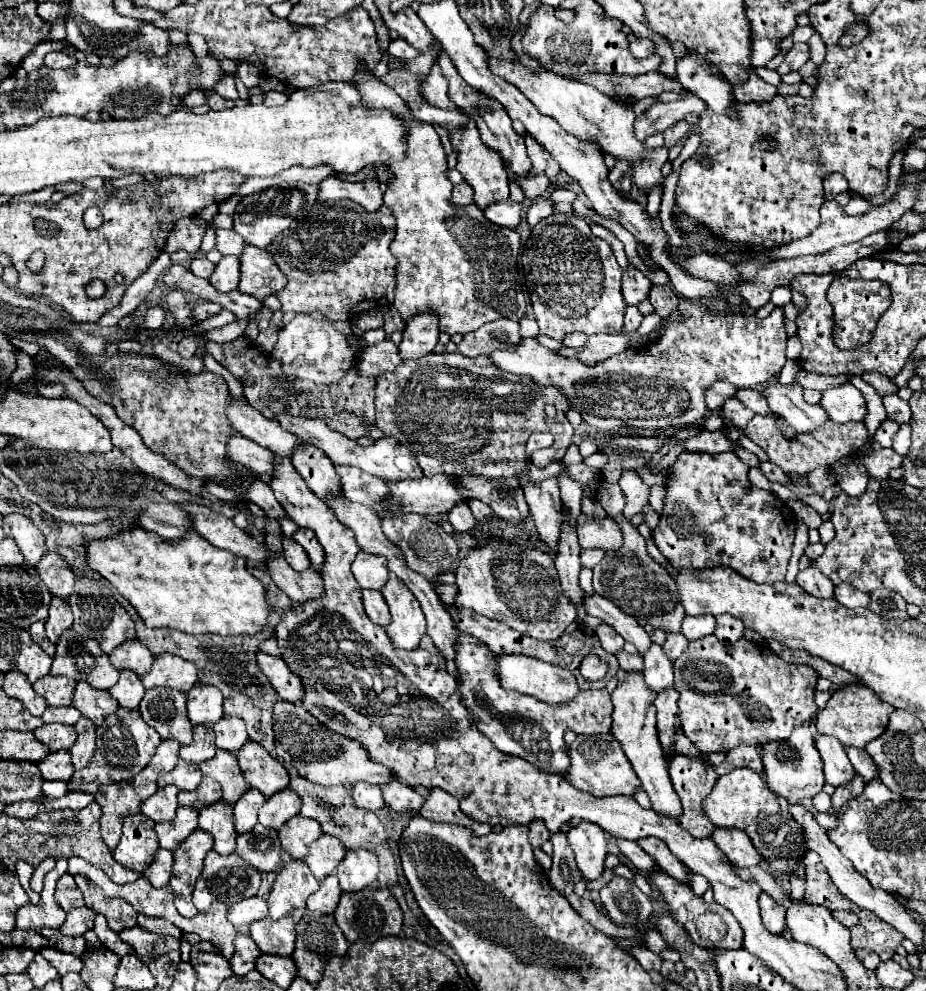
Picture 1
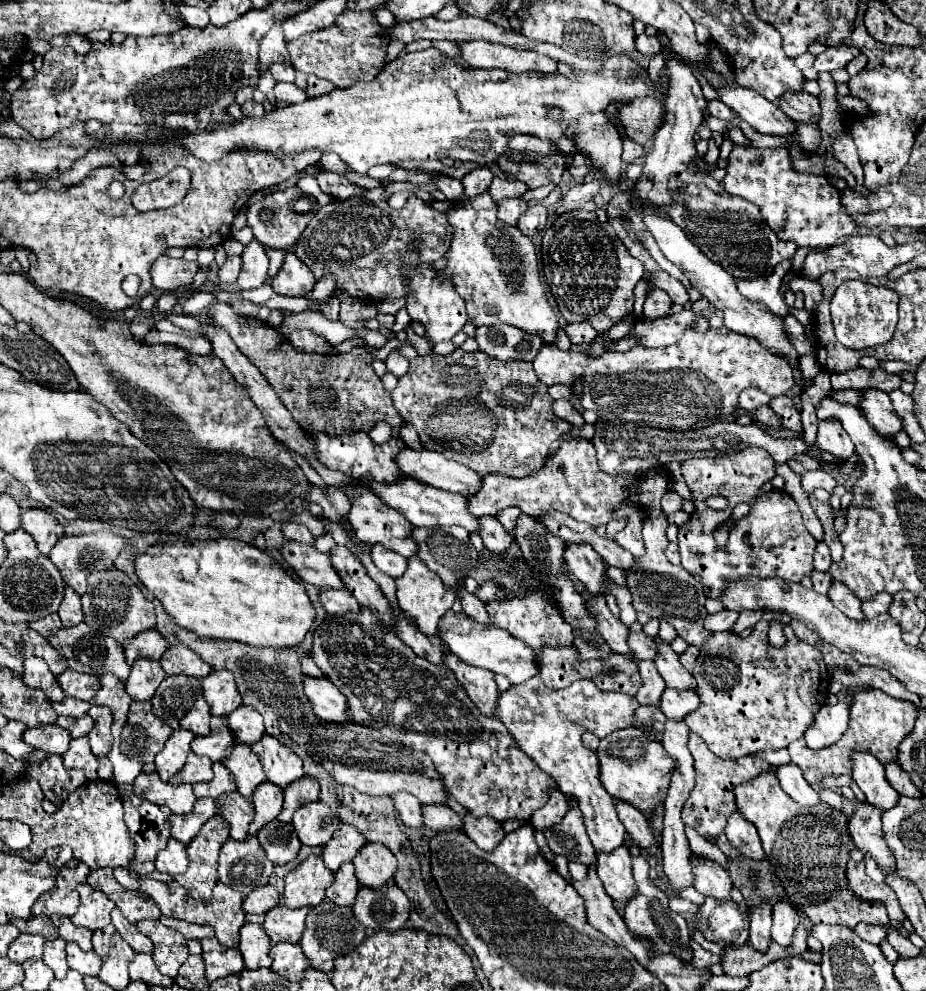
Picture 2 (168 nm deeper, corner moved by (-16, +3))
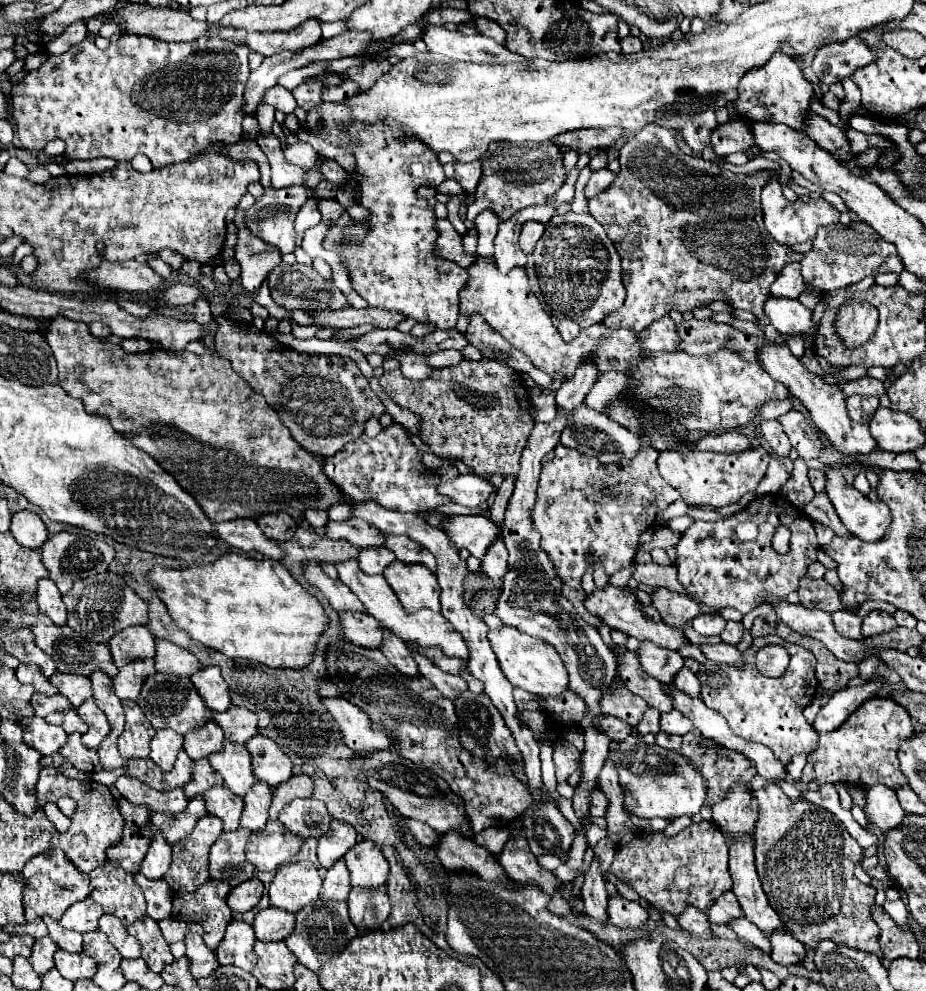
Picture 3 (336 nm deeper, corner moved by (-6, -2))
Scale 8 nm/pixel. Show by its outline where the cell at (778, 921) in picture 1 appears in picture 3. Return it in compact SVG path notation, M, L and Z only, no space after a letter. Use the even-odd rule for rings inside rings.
M778 928L778 932L774 932L774 936L768 936L768 940L770 940L770 948L772 948L770 956L778 964L784 964L784 966L798 964L806 956L804 944L794 940L794 936L790 936L790 932L784 928Z

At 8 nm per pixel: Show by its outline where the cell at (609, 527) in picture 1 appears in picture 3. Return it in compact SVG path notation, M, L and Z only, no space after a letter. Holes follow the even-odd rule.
M562 444L554 448L554 454L554 460L572 460L572 474L564 464L554 466L556 462L548 462L542 466L532 524L542 534L542 548L552 558L562 582L580 588L580 578L586 572L586 552L602 560L610 576L630 566L637 553L638 534L650 528L656 522L656 512L676 502L678 494L662 480L656 466L658 452L654 448L644 448L636 458L608 466Z

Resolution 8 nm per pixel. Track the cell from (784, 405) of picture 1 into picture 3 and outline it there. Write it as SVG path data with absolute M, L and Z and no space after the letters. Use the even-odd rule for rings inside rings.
M830 470L826 472L826 478L826 494L830 496L842 524L866 542L874 542L884 536L892 520L888 506L870 502L856 488L848 488L840 472Z

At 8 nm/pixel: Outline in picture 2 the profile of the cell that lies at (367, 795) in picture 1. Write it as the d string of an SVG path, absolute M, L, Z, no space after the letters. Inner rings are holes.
M396 795L394 797L394 807L396 807L400 819L408 827L424 827L422 805L414 795Z

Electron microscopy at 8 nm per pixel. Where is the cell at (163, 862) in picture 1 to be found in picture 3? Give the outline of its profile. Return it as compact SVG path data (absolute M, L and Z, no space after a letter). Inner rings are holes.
M156 830L148 848L146 858L140 864L140 872L146 878L162 878L172 862L172 846L162 838L162 834Z

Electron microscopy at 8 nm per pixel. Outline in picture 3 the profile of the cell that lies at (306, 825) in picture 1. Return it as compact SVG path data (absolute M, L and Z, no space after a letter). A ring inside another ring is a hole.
M298 798L292 800L286 808L280 810L278 820L296 836L306 838L320 838L322 832L330 826L330 814L326 810L326 804L316 798Z

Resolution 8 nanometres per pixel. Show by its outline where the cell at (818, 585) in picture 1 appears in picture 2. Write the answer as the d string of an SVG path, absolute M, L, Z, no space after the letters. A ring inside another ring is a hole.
M834 581L828 597L844 615L848 615L848 619L852 619L852 621L864 621L866 619L862 613L862 607L860 607L860 599L856 599L856 595L852 595L848 591L848 587L842 587L842 583Z

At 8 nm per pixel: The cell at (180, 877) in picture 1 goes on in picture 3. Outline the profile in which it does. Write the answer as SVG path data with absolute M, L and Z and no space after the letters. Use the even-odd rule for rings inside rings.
M204 816L194 826L192 834L172 846L172 866L164 880L176 894L198 890L208 878L208 850L222 834L222 820Z

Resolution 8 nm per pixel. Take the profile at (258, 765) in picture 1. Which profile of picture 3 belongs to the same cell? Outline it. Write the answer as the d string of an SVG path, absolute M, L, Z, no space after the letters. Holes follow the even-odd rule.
M262 734L252 736L246 742L246 748L250 752L252 770L256 780L270 784L276 788L278 784L286 782L292 776L292 762L290 758L278 748L278 744Z

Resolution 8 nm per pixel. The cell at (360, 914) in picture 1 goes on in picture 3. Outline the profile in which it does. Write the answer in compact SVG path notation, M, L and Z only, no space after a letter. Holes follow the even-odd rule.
M352 888L348 896L350 920L358 930L380 930L390 916L390 900L384 890Z

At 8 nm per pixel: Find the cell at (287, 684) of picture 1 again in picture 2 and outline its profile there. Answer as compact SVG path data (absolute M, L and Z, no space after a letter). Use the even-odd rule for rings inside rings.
M304 677L304 691L314 705L314 713L328 723L350 723L346 697L326 679Z

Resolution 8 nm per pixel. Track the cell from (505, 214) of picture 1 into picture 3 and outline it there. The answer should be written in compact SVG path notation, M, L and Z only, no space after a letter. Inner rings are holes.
M534 220L526 222L522 226L522 232L520 232L520 248L526 254L530 254L534 250L534 246L536 246L538 238L542 236L542 232L544 232L544 224L542 222L534 222Z

